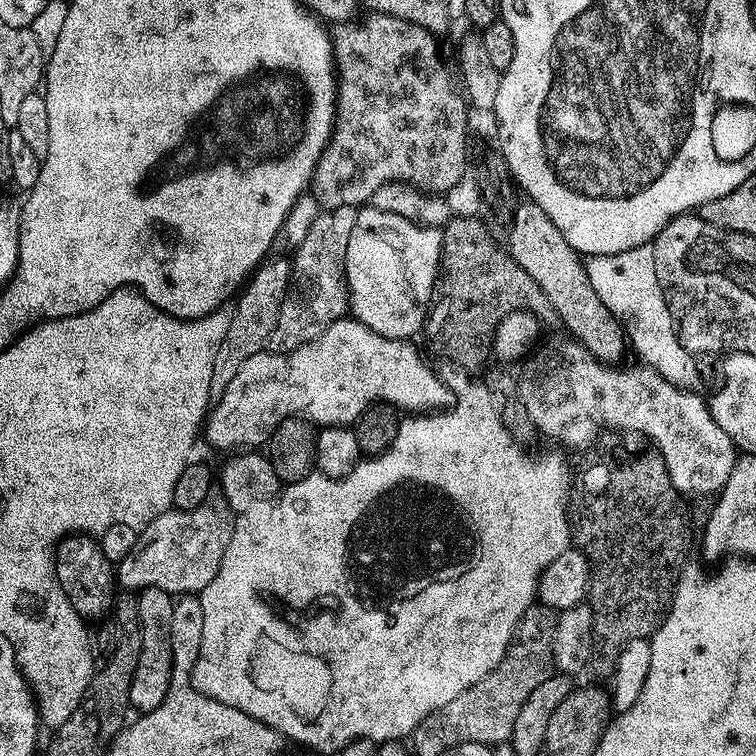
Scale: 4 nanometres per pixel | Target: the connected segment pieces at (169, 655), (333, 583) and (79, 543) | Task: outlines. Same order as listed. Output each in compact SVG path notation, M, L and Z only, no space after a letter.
M142 588L139 589L136 601L140 619L142 654L138 654L138 670L134 670L134 682L130 682L128 703L137 713L143 714L153 712L155 708L164 704L166 690L170 686L174 659L170 638L170 614L174 614L174 596L173 593L161 588Z
M476 382L476 385L466 389L461 394L460 401L458 400L459 396L451 405L450 410L440 410L435 414L412 414L401 419L398 434L394 438L392 446L386 449L381 456L361 459L360 463L354 466L354 470L350 470L350 474L346 474L346 478L331 480L319 474L307 476L298 482L287 485L271 502L253 503L252 507L235 517L230 534L230 546L226 546L226 554L222 554L222 566L218 566L218 574L214 574L214 578L210 578L210 582L204 587L204 591L199 593L200 605L202 606L202 644L198 650L198 658L192 667L192 685L202 694L206 694L206 698L226 702L226 706L234 706L234 710L242 710L242 714L250 714L258 722L270 726L275 732L279 732L281 736L301 749L307 750L309 748L312 752L339 754L347 744L355 740L400 742L411 737L412 732L420 727L422 718L426 718L430 714L434 714L434 710L446 706L446 702L454 702L454 698L458 698L458 694L462 694L470 686L482 682L482 678L486 678L486 674L490 674L498 666L498 662L502 662L516 631L516 623L537 599L541 573L550 562L554 562L554 558L558 558L558 554L562 554L570 546L570 525L568 523L570 468L568 464L567 466L564 465L556 456L548 456L545 460L531 460L516 445L519 443L508 431L508 427L501 422L498 410L494 410L494 402L490 402L490 394L483 383Z
M91 535L65 536L56 546L56 577L62 594L74 606L74 610L85 621L100 620L111 613L118 595L118 576L114 565L102 554L99 543Z

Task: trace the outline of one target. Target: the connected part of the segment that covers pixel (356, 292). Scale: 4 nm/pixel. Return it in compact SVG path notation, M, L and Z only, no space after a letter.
M364 206L354 218L354 230L350 230L350 242L346 242L344 273L348 279L348 302L355 319L362 321L370 330L391 340L411 341L416 331L425 327L428 309L432 302L440 271L439 227L425 226L397 212Z

